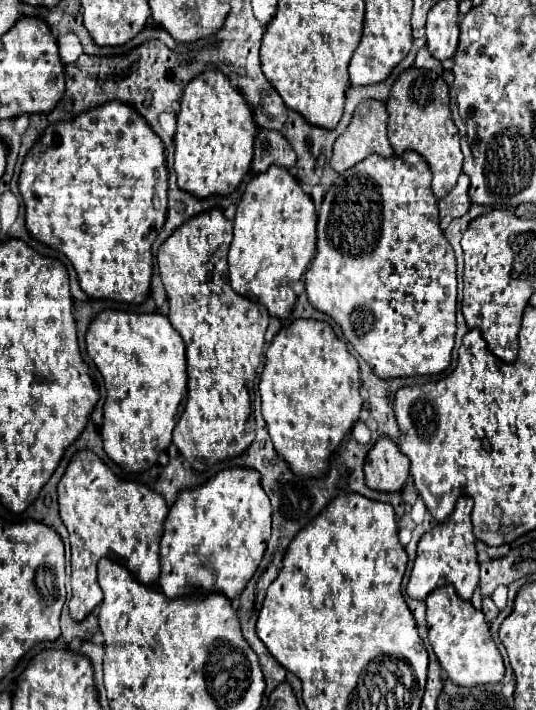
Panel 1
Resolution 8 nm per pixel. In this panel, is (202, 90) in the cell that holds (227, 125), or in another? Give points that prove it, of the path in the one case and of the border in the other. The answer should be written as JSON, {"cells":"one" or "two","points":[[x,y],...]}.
{"cells":"one","points":[[224,116]]}

